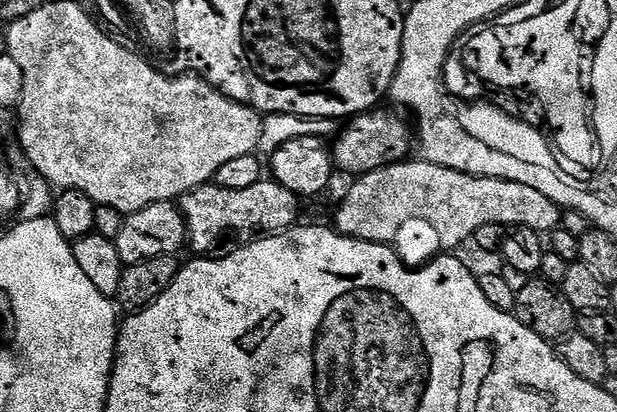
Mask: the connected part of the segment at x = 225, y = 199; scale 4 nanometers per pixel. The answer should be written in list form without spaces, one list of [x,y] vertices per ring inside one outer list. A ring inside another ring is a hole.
[[[262,179],[254,183],[254,187],[245,187],[243,191],[230,191],[226,187],[218,187],[214,183],[200,185],[194,191],[185,193],[178,201],[180,210],[184,212],[184,222],[188,227],[188,241],[190,249],[192,245],[193,254],[208,255],[212,249],[227,233],[233,233],[236,237],[241,237],[241,242],[247,243],[261,235],[271,235],[283,233],[286,229],[291,229],[297,224],[296,216],[300,213],[301,198],[294,195],[294,191],[286,191],[286,187],[279,185],[277,181]]]

